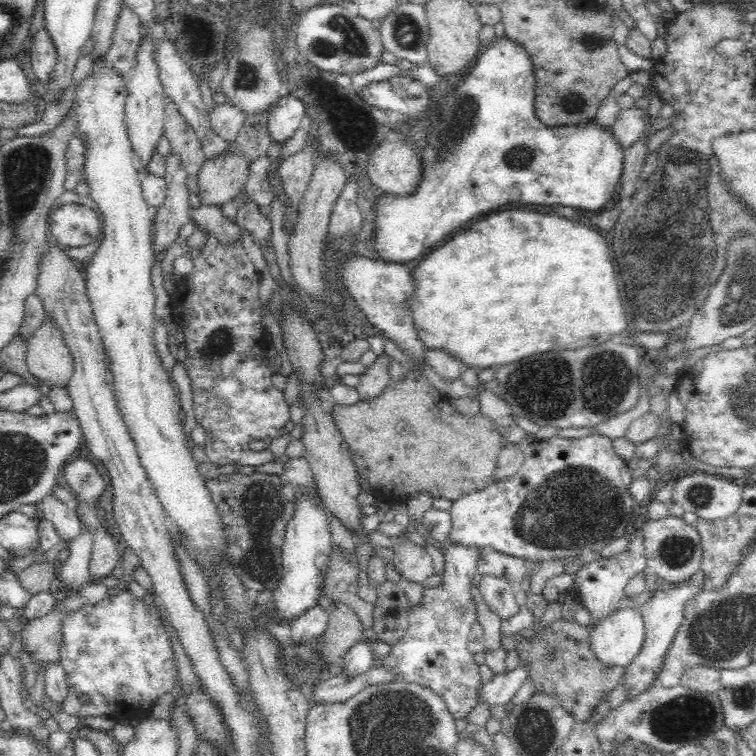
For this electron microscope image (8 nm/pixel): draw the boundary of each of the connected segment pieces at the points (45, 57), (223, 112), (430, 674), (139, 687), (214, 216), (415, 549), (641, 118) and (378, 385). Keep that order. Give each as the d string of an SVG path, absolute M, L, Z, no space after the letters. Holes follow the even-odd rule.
M45 28L38 30L33 35L33 39L30 52L33 72L38 79L47 82L49 75L58 64L58 51L56 51L50 33Z
M228 101L214 106L209 113L212 130L229 143L233 143L246 120L247 114Z
M456 542L444 544L443 583L425 589L419 606L411 606L406 634L383 657L384 667L392 669L398 675L396 679L427 686L440 694L455 719L464 718L476 706L482 679L480 666L467 646L470 629L477 626L477 606L468 587L477 574L482 549Z
M125 588L120 594L106 594L95 604L68 612L62 623L60 662L66 668L68 694L62 711L80 719L104 716L116 722L148 717L155 700L179 683L171 636L166 631L158 604L146 603ZM78 694L90 695L90 704L80 703Z
M200 205L189 210L191 221L202 228L208 235L212 234L222 245L241 242L242 227L222 213L221 206Z
M402 534L399 537L400 544L393 548L395 552L395 570L403 578L408 578L409 582L419 584L424 582L429 576L434 576L436 571L432 564L432 557L428 555L426 549L413 544Z
M634 105L632 108L619 110L611 130L613 130L621 148L625 149L632 146L632 143L642 136L645 126L645 111Z
M385 350L373 360L372 364L366 366L357 386L361 399L374 399L389 386L392 381L389 369L391 358Z

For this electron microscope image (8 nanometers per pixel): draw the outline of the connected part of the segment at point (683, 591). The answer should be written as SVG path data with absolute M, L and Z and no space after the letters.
M703 570L692 574L688 580L680 582L676 586L660 579L658 586L653 589L654 594L638 607L645 624L645 639L636 658L629 666L625 667L623 682L628 690L628 699L638 696L642 690L646 690L648 687L660 685L658 674L661 672L666 650L668 650L668 646L670 646L670 642L672 642L672 638L674 638L674 634L676 634L676 630L683 620L685 602L704 590L704 581L705 574L703 574Z

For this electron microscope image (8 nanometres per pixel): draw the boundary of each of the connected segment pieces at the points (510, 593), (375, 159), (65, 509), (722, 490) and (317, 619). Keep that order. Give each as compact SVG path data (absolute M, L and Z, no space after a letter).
M484 575L479 583L484 603L496 611L501 619L511 619L520 612L520 607L514 595L516 588L506 579L496 578L492 575Z
M385 140L370 155L368 187L377 195L414 194L422 180L422 163L408 143Z
M52 494L46 495L41 500L39 515L52 522L62 541L71 543L80 535L81 523L74 513L74 507L56 499Z
M696 472L688 474L688 476L679 475L671 499L676 504L680 504L685 512L694 512L694 514L698 515L698 519L712 522L726 519L735 514L741 505L742 493L742 482L737 482L726 476L714 476L708 473Z
M322 605L308 608L304 614L296 616L291 625L291 637L296 642L311 643L324 632L328 626L329 612Z

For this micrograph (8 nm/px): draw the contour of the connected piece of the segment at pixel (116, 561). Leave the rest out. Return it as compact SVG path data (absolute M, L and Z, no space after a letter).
M99 525L93 534L93 549L89 564L92 581L101 581L104 576L118 572L122 558L118 554L120 543L115 541L106 527Z

